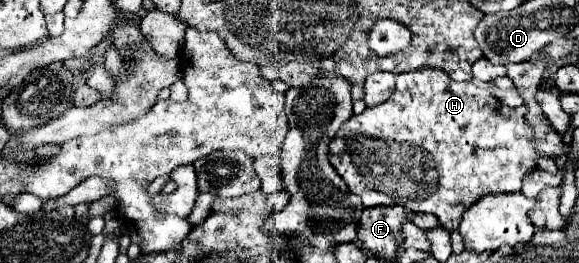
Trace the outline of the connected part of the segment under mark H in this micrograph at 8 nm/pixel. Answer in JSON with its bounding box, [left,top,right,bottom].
[329,68,541,232]

